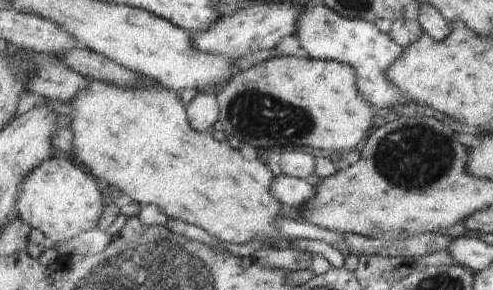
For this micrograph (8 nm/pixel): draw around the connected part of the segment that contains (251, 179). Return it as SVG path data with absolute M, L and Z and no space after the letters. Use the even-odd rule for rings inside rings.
M150 78L133 87L91 79L91 83L69 102L69 128L74 136L72 153L90 168L95 178L116 186L133 202L142 207L153 204L166 217L196 225L216 239L244 244L254 238L273 238L277 239L279 248L286 247L290 240L296 240L280 234L274 226L278 218L283 218L284 204L274 198L270 188L276 178L272 170L260 162L259 156L246 160L238 149L235 150L225 141L218 142L212 134L198 132L190 125L185 105L177 91Z

